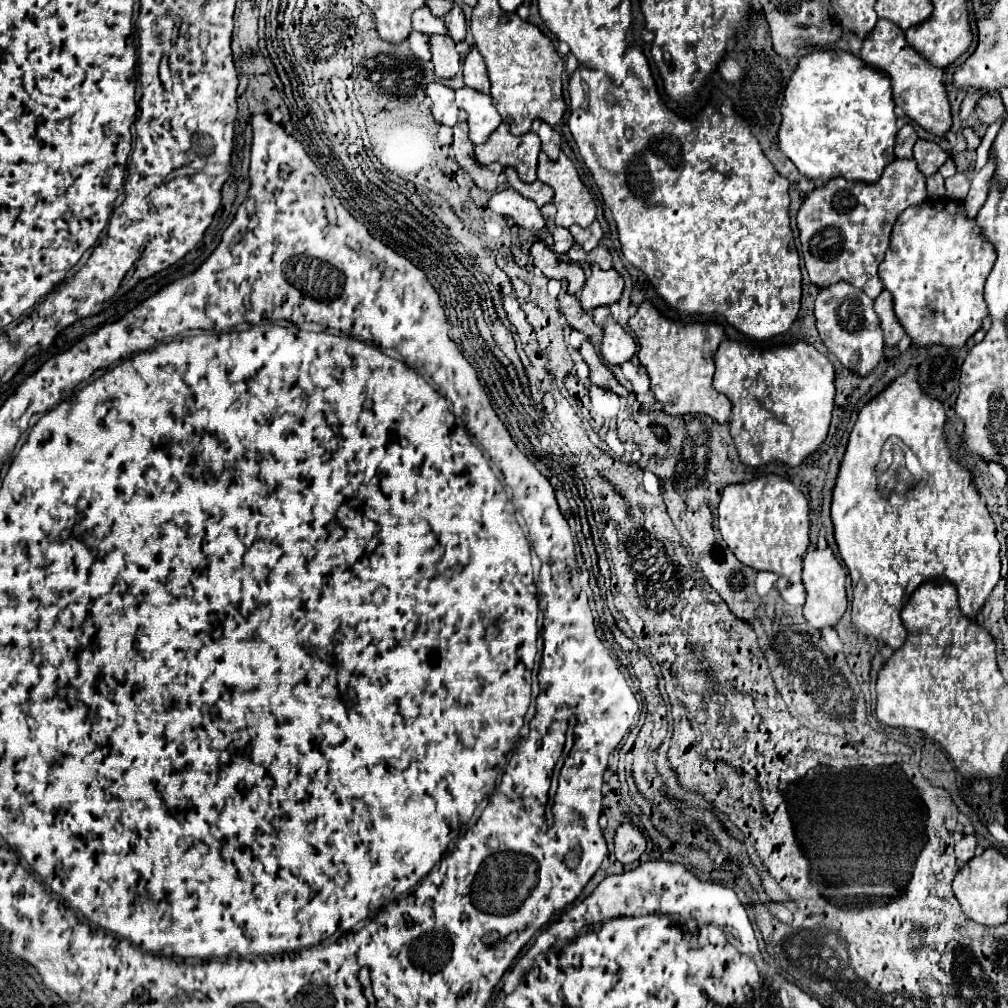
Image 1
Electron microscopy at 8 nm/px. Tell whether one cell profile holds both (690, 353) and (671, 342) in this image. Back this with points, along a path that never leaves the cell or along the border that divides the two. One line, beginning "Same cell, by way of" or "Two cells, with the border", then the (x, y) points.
Same cell, by way of (678, 356)

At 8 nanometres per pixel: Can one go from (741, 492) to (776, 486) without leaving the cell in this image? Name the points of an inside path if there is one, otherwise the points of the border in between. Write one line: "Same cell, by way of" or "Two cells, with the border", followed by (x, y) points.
Same cell, by way of (768, 481)

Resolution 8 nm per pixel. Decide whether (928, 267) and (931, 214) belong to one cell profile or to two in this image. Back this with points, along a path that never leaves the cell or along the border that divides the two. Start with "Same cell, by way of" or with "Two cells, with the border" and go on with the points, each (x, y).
Same cell, by way of (928, 258), (916, 239), (923, 219)

